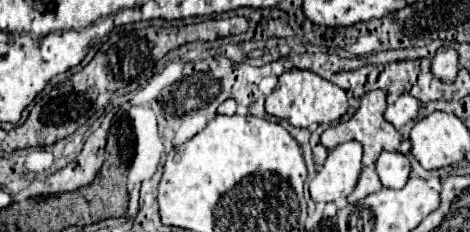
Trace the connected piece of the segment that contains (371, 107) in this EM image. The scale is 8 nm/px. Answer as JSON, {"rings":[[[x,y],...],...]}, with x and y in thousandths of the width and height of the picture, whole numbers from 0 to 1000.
{"rings":[[[791,388],[791,397],[774,405],[770,431],[766,431],[766,466],[757,474],[757,491],[740,526],[719,526],[719,534],[711,534],[711,543],[702,543],[698,560],[685,569],[685,586],[681,586],[685,629],[706,647],[728,612],[762,603],[770,621],[770,638],[774,638],[770,707],[774,716],[796,716],[796,698],[800,698],[800,681],[809,672],[813,647],[838,655],[838,647],[847,647],[851,603],[855,603],[855,586],[843,569],[843,552],[830,526],[817,517],[817,500],[813,500],[817,474],[821,474],[821,405],[813,388]]]}

